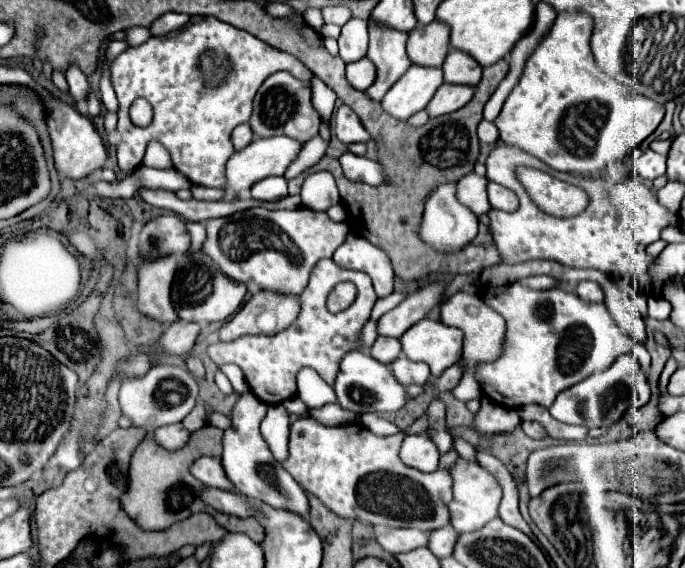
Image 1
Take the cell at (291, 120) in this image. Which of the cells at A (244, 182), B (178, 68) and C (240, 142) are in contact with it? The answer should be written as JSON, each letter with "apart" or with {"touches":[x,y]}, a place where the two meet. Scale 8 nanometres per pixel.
{"A":{"touches":[280,134]},"B":{"touches":[266,79]},"C":{"touches":[251,129]}}

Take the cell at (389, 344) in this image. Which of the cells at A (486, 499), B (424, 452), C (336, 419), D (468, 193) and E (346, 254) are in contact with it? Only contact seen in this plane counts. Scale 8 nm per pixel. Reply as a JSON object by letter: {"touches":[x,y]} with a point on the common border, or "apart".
{"A":"apart","B":"apart","C":"apart","D":"apart","E":"apart"}

